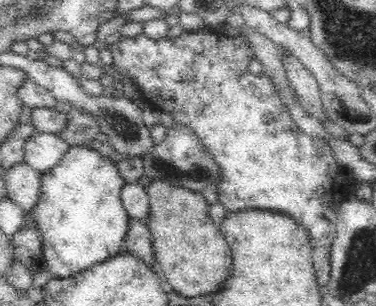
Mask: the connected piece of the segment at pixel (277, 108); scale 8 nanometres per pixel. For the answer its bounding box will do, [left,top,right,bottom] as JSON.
[107,28,350,286]

